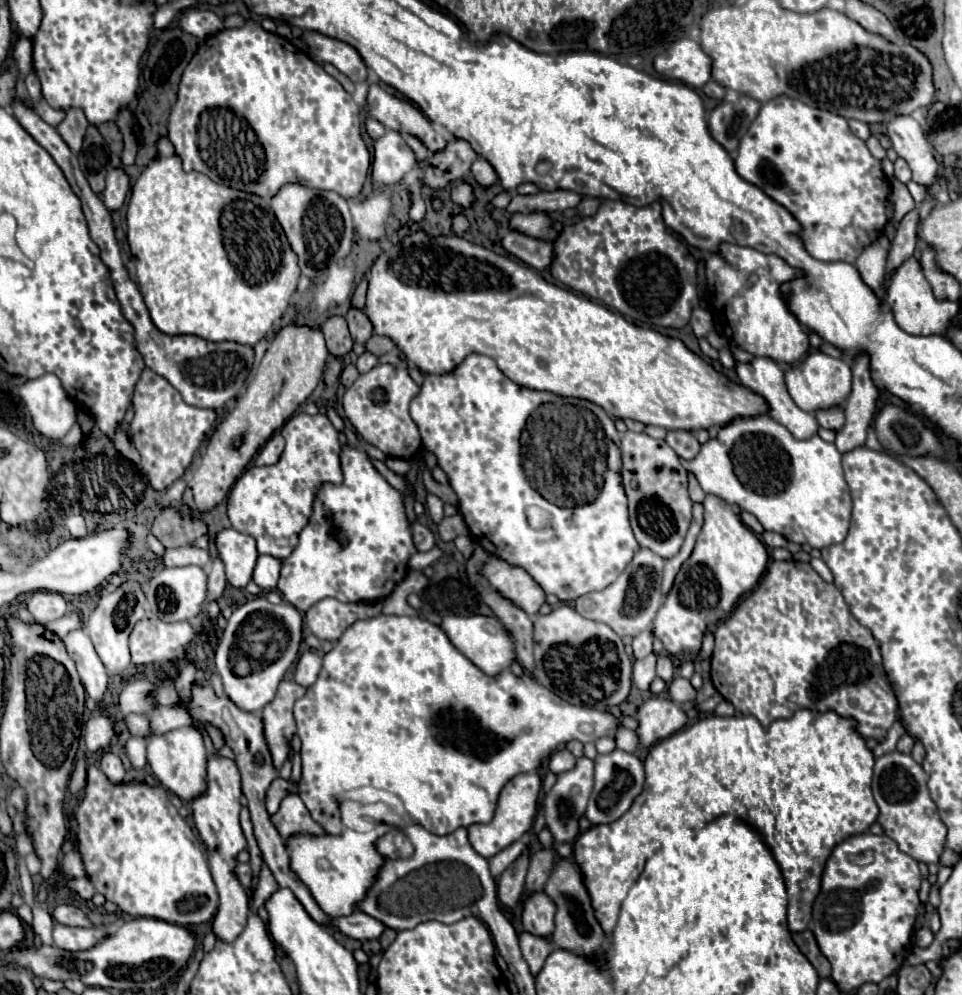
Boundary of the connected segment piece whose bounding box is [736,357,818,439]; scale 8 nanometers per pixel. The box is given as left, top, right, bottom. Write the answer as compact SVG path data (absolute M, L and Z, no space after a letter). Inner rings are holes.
M754 357L754 359L748 361L748 363L738 361L738 363L736 363L736 373L738 373L738 379L740 379L742 385L746 385L748 389L756 391L758 395L762 395L762 397L768 401L768 405L770 405L770 413L768 413L768 415L770 415L774 421L782 423L796 439L808 439L808 437L812 437L812 435L818 431L818 423L816 423L814 415L802 411L802 409L792 401L792 397L788 395L786 385L784 385L784 371L782 371L780 365L776 365L772 359L768 359L768 357Z

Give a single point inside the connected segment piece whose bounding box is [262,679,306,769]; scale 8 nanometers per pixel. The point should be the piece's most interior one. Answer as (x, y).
(279, 725)

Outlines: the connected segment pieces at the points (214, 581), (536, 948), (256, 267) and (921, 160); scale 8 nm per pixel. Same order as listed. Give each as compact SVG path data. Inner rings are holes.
M216 555L212 559L212 571L208 575L208 597L206 597L206 603L210 599L218 599L222 595L226 587L226 575L224 575L224 561L220 559L220 555Z
M522 933L520 935L520 949L522 949L526 963L530 965L532 975L536 977L544 967L544 959L554 951L554 943L550 939L542 939L542 937L536 937L530 933Z
M172 155L172 157L156 157L138 177L138 181L132 187L132 195L130 195L130 203L128 203L128 243L130 243L130 251L134 257L134 265L136 265L136 277L138 277L138 287L140 293L146 301L146 307L150 311L150 317L154 321L154 325L168 335L196 335L208 341L234 341L240 345L256 345L260 339L266 337L266 333L270 331L270 327L274 325L276 319L280 319L288 307L288 301L292 297L292 293L296 291L296 283L300 277L300 267L298 267L298 257L296 253L290 249L290 243L280 227L280 223L276 221L272 209L270 209L270 201L258 195L250 195L232 187L224 187L214 183L212 179L208 179L202 173L184 173L180 157Z
M900 115L888 121L886 129L894 151L908 163L912 179L922 185L934 185L938 165L920 123L910 115Z

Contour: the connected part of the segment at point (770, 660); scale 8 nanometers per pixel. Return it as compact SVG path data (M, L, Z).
M774 561L766 575L762 577L762 581L758 583L758 587L734 609L734 613L716 627L714 631L714 637L716 637L716 645L714 645L714 653L712 653L712 683L714 687L722 693L722 697L726 701L730 701L736 711L744 713L744 715L754 715L764 727L768 727L772 721L776 719L782 719L782 717L792 717L792 713L796 709L816 709L816 711L826 711L826 709L832 709L836 711L838 715L844 715L844 717L854 717L858 721L858 731L860 735L864 735L866 739L876 739L876 741L882 741L886 731L892 727L892 723L896 723L898 719L898 701L896 701L896 695L892 691L892 687L886 683L882 685L878 679L884 677L884 671L882 671L882 657L880 657L880 647L872 635L872 631L868 631L868 627L860 625L856 621L856 617L850 613L850 607L848 603L844 601L842 593L836 589L836 585L832 583L826 583L814 569L810 563L800 563L800 561Z

